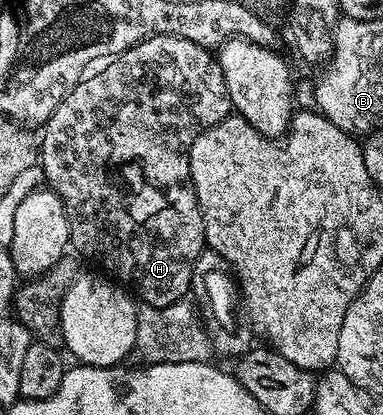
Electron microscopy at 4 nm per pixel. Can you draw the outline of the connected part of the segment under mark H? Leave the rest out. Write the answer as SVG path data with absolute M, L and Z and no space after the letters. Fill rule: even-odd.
M171 37L172 47L160 43L163 42L145 39L144 42L123 51L122 54L105 62L99 69L93 70L91 74L81 79L78 85L74 85L74 89L70 89L70 93L66 93L66 97L62 97L62 101L54 109L48 122L43 124L44 136L41 134L38 139L38 165L44 171L44 183L55 191L66 209L68 238L71 246L77 247L75 250L81 256L89 255L90 258L103 263L105 267L103 270L109 276L115 277L121 284L131 288L138 296L139 302L149 307L165 307L171 303L179 303L189 294L192 274L197 263L201 262L203 255L200 254L206 251L206 244L204 213L200 210L200 202L196 199L196 191L192 187L187 152L200 133L206 128L213 127L218 121L224 120L232 111L225 75L219 62L214 61L213 52L209 48L194 45L194 41L186 41L182 37Z

